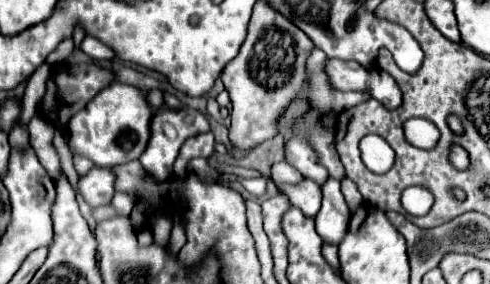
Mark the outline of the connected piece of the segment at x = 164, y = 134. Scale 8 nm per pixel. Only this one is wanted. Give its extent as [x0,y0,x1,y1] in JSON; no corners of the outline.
[139,106,211,182]

